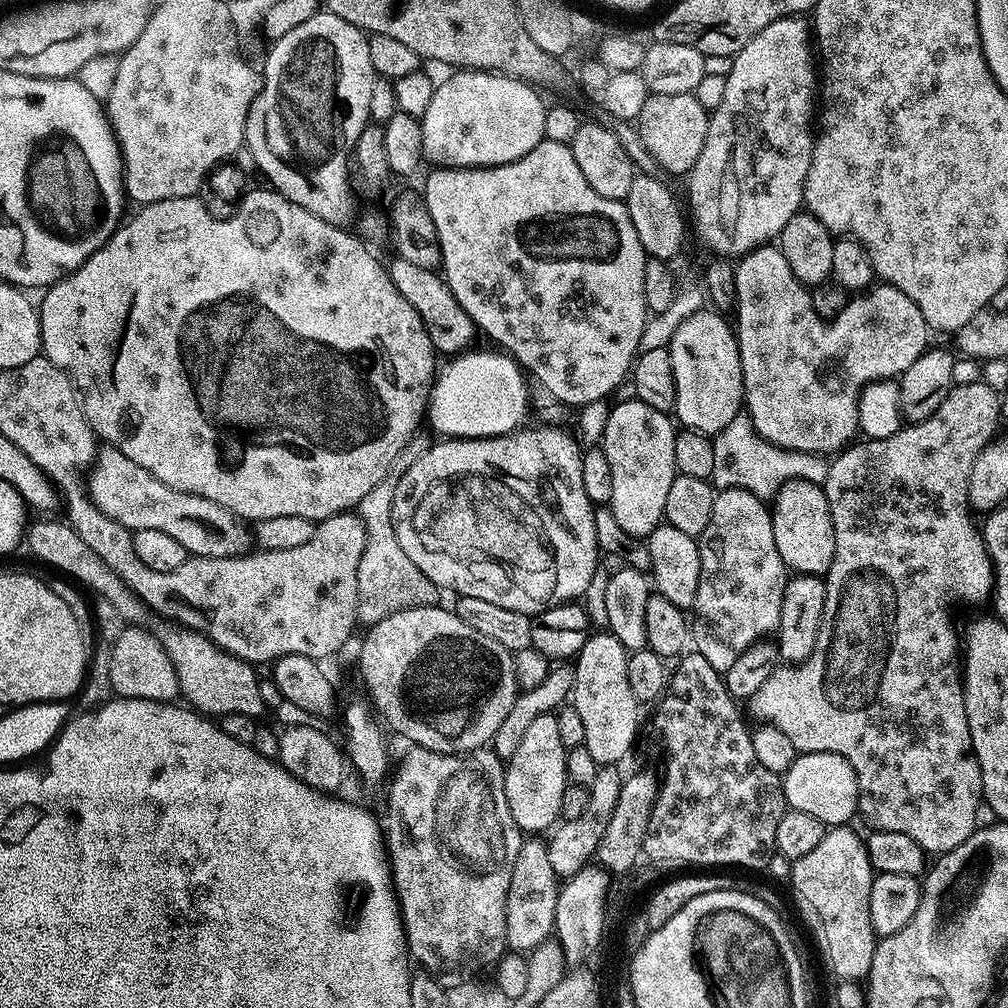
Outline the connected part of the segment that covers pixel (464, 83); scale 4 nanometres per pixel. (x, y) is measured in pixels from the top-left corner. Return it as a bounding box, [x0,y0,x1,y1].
[419,70,546,168]

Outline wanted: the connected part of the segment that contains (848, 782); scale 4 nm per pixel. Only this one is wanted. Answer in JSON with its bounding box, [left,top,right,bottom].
[782,752,860,826]

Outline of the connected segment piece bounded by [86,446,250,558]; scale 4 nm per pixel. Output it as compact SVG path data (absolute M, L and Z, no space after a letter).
M101 447L90 471L92 473L87 473L86 476L86 492L92 503L98 506L98 510L102 510L102 514L106 514L111 520L117 520L131 533L138 530L162 530L162 534L170 534L170 538L182 542L184 549L194 556L242 556L249 549L247 546L248 540L250 544L250 532L249 529L248 532L244 529L247 527L240 517L218 506L218 502L210 502L205 496L179 492L158 482L154 474L142 470L138 462L130 462L130 458L126 458L126 454L122 454L116 448Z

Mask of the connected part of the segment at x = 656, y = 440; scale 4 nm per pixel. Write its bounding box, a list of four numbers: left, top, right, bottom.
[602,398,678,538]

